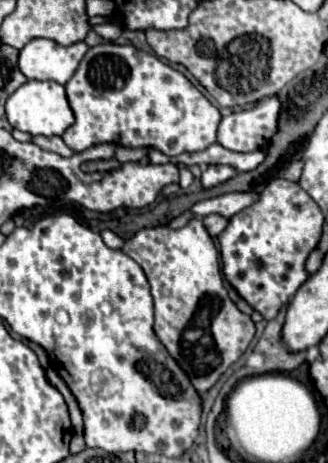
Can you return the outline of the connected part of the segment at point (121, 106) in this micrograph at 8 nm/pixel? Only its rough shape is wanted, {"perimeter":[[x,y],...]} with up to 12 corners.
{"perimeter":[[134,46],[88,48],[66,82],[74,152],[166,156],[216,142],[220,112]]}

